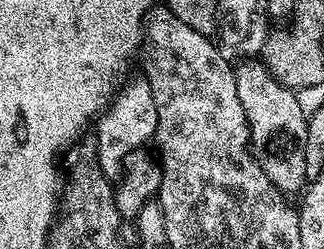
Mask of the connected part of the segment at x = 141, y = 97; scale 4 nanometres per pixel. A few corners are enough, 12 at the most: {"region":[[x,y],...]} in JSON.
{"region":[[129,78],[94,127],[109,181],[124,158],[155,140],[158,109],[147,78]]}

